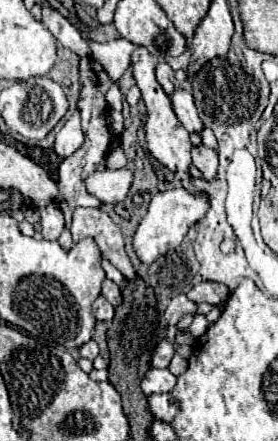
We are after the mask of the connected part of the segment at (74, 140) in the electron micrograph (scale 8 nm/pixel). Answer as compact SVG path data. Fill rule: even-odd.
M79 110L73 112L73 116L65 122L65 126L59 130L57 138L55 138L55 152L61 158L71 156L79 146L83 144L83 132L81 132L81 118L79 118Z

